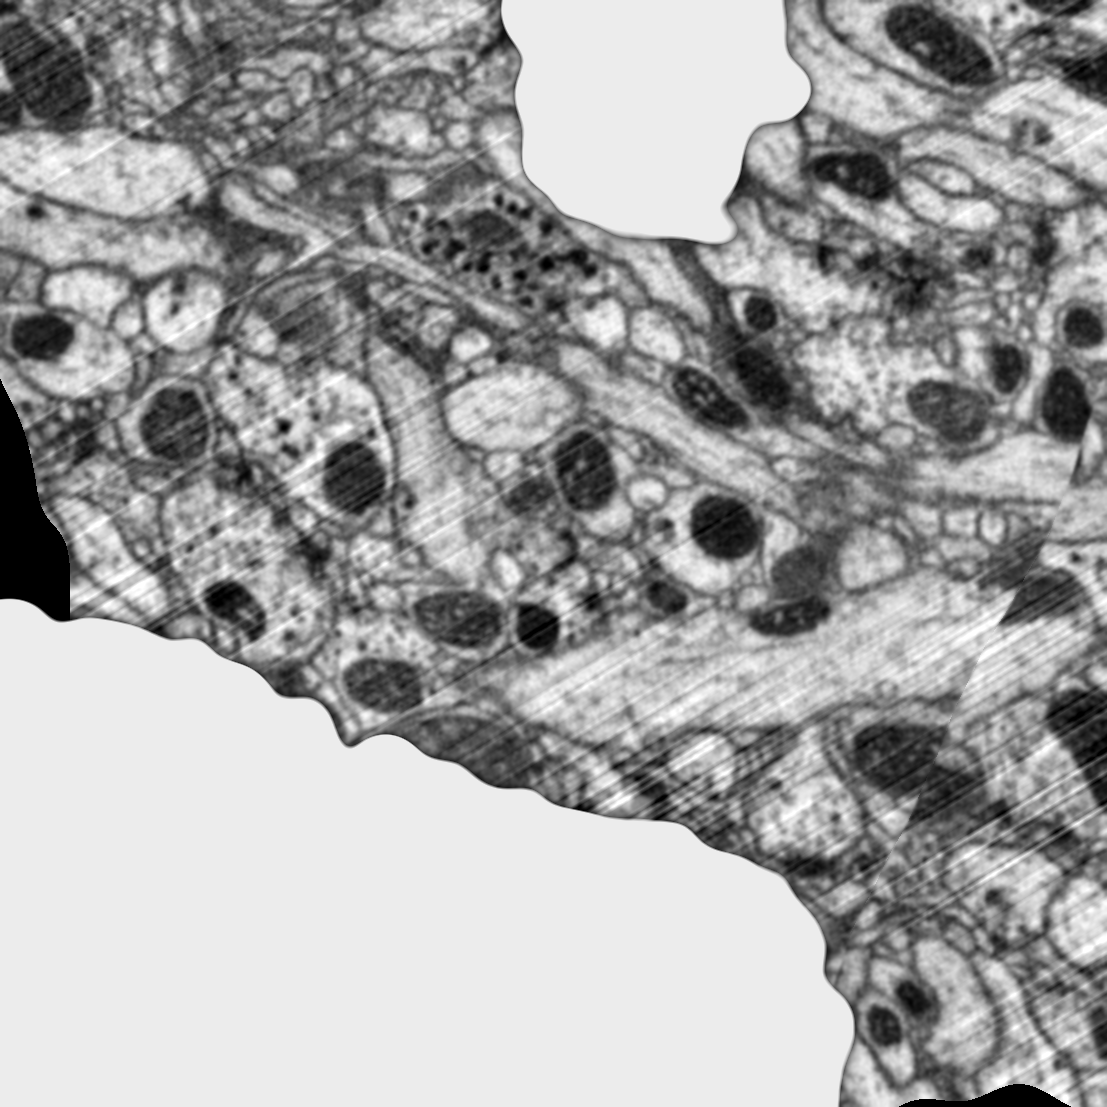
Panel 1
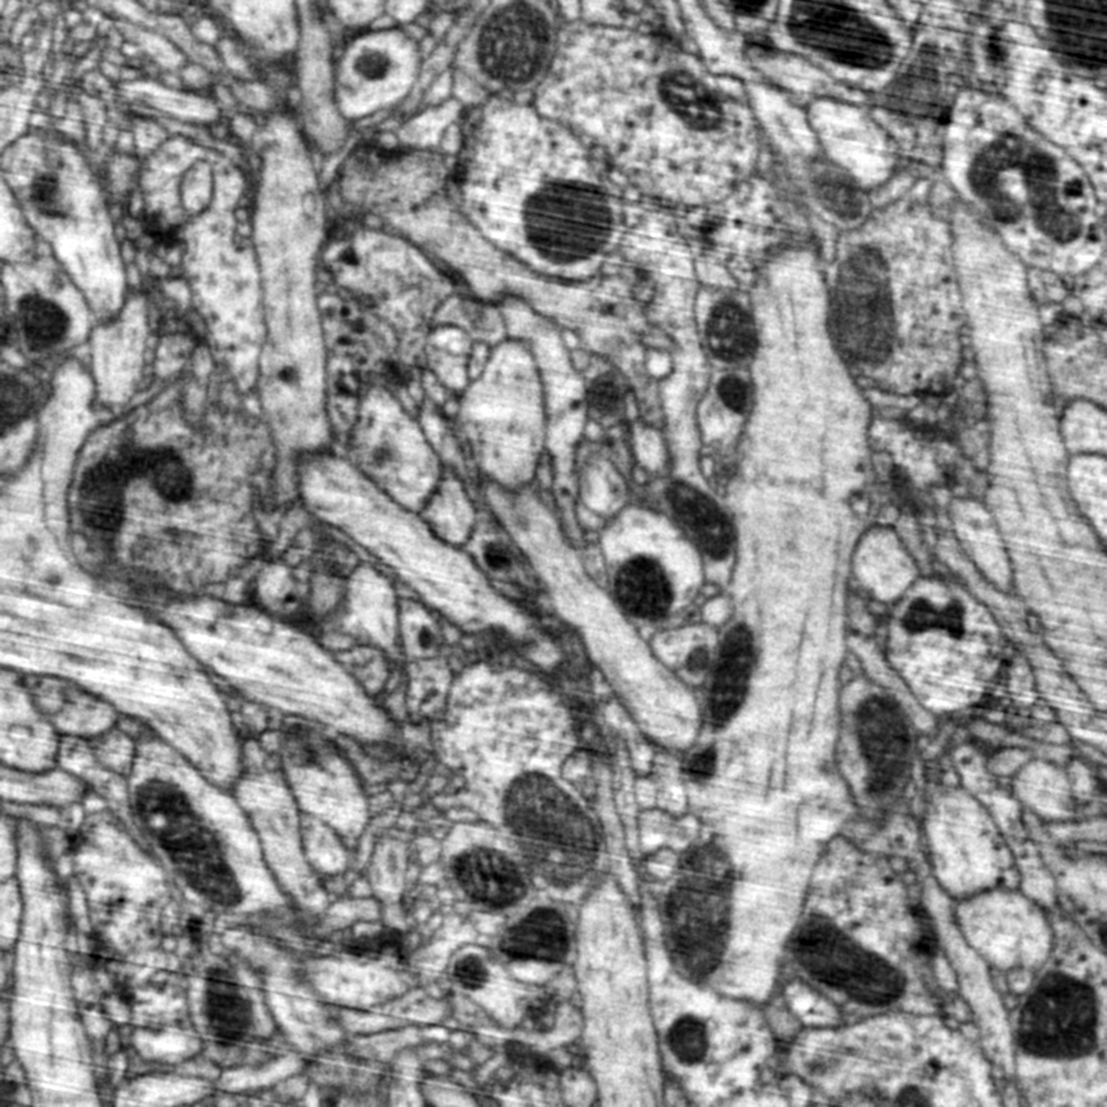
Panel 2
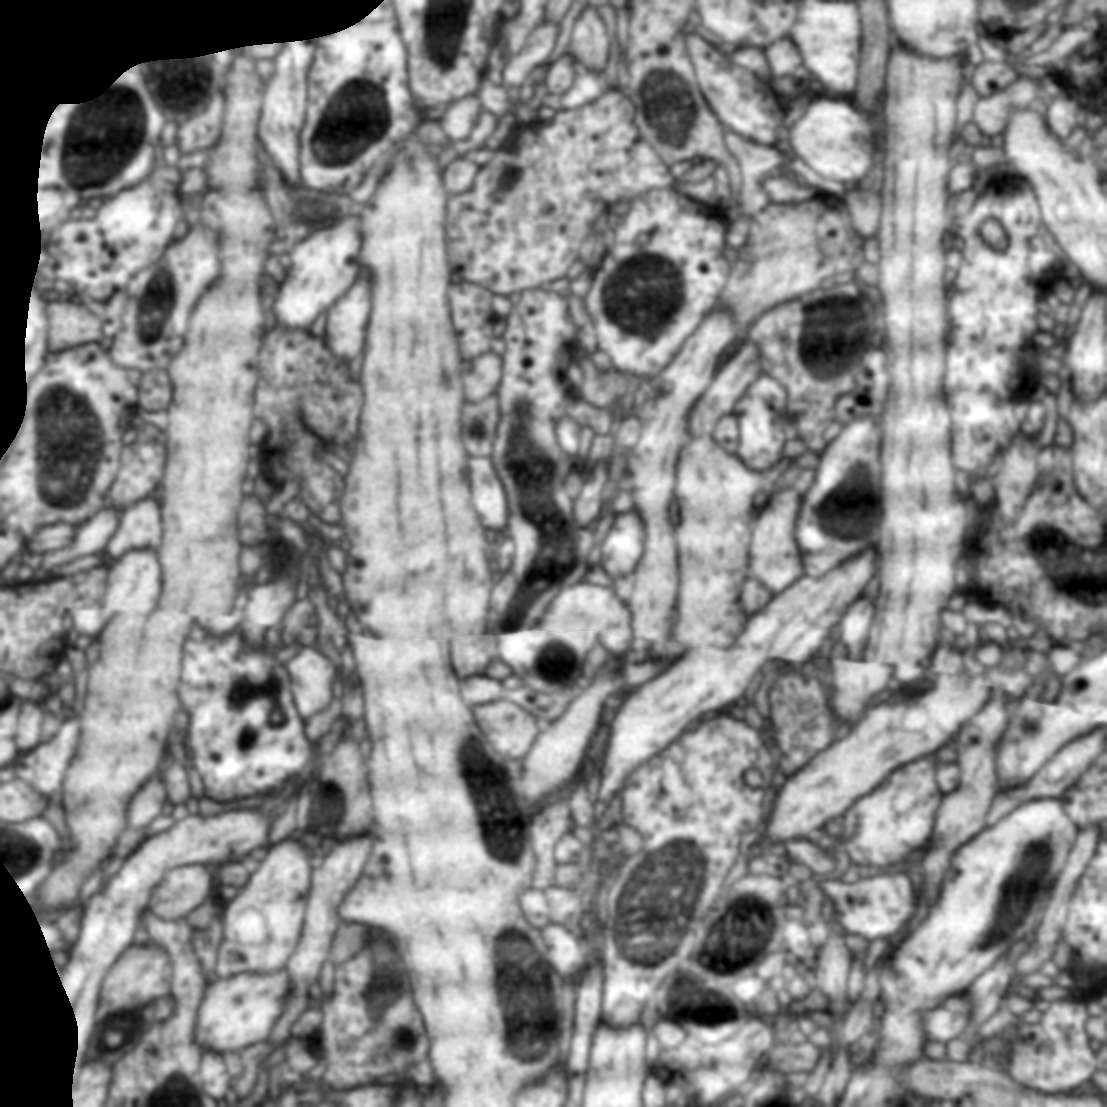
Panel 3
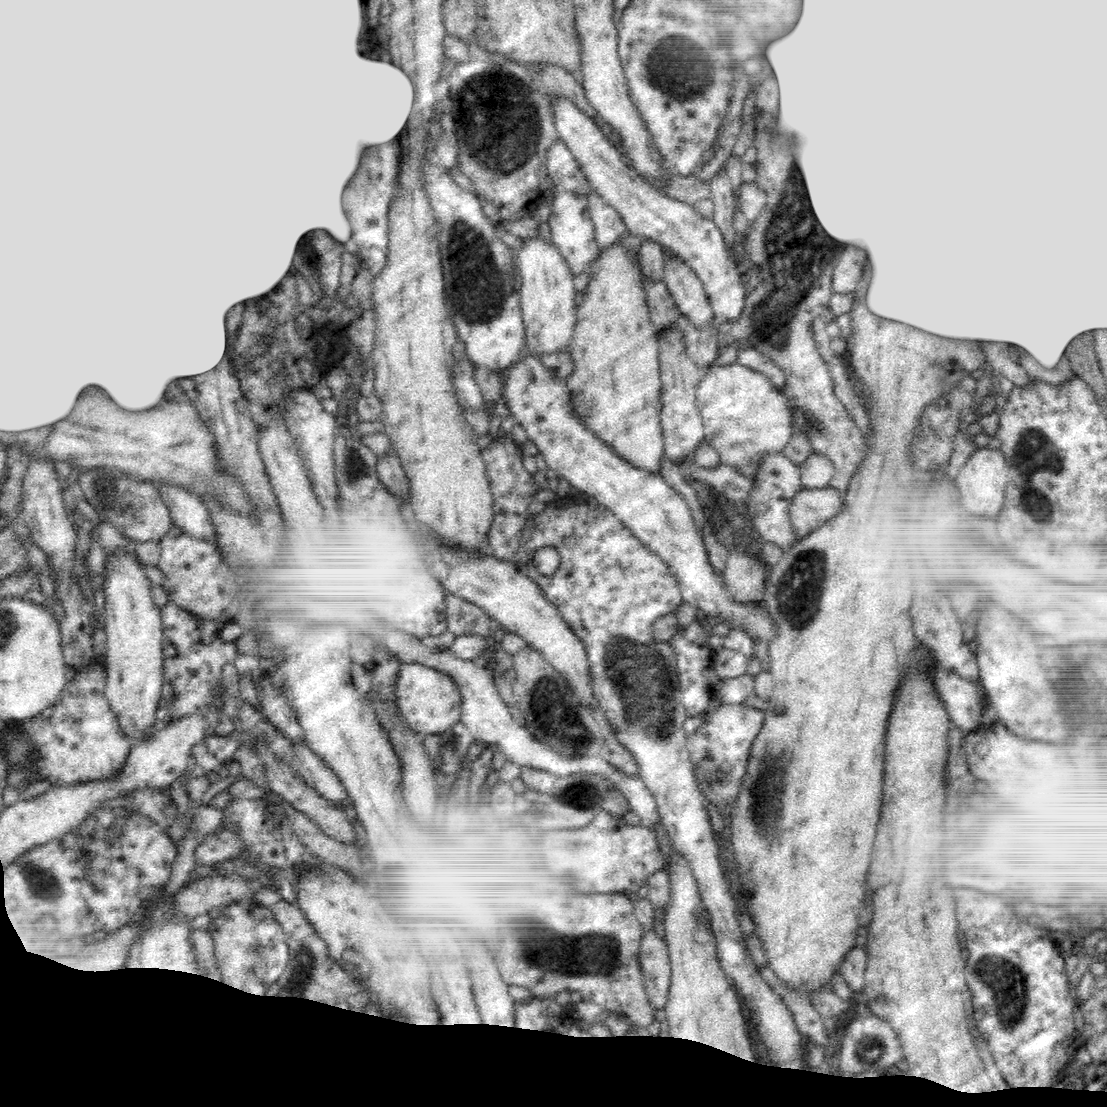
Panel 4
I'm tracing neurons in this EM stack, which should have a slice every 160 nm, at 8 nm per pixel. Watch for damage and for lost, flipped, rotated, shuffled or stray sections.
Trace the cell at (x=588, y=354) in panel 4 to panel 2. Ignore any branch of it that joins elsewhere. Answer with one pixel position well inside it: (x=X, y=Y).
(x=504, y=412)

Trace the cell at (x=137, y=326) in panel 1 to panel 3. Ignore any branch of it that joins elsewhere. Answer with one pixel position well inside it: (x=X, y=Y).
(x=783, y=57)

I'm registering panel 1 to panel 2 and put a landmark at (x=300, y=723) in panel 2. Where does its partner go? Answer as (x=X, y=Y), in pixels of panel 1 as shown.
(x=833, y=175)

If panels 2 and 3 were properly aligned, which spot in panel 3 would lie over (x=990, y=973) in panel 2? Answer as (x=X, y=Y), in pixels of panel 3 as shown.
(x=239, y=1078)

